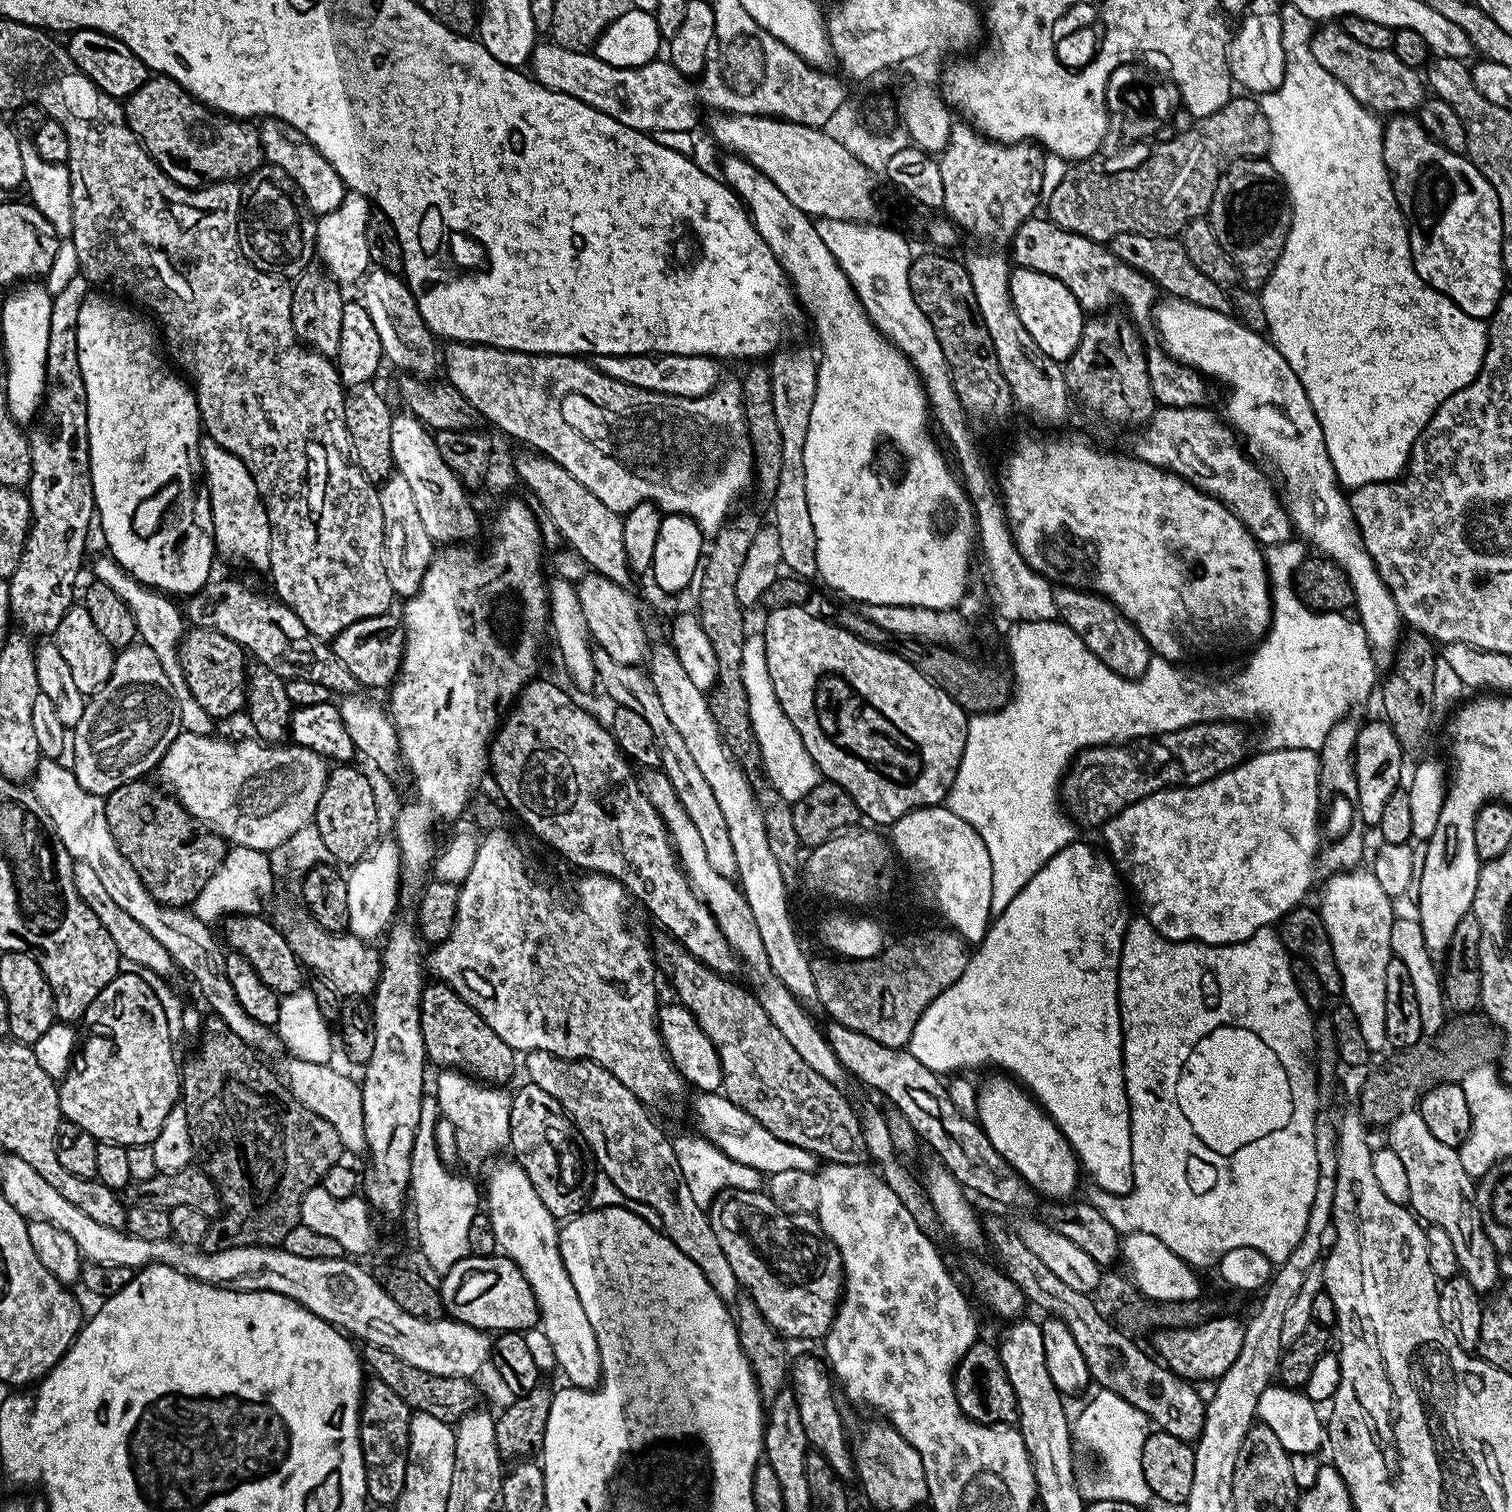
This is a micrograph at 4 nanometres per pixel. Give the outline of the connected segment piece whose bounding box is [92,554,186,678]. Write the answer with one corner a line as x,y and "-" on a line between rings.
103,555
92,564
93,579
97,583
110,586
110,590
114,590
114,594
118,594
118,598
122,598
128,603
128,609
132,611
132,617
136,619
139,639
155,650
158,654
158,660
162,662
162,670
166,670
168,676
179,677
182,672
182,660
178,655
178,649
186,635
185,613
179,607
176,609
171,604
173,601
165,593
153,590
148,585
140,583
139,580
129,575
111,555

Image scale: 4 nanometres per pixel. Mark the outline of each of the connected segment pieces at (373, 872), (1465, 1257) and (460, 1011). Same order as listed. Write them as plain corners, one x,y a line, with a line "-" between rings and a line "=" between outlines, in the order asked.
392,838
381,839
368,855
347,869
347,931
351,935
372,942
375,936
383,937
387,933
397,915
396,899
402,896
400,869
400,847
=
1416,1110
1402,1113
1395,1122
1387,1125
1386,1132
1388,1132
1387,1147
1392,1148
1394,1154
1398,1154
1399,1160
1402,1161
1402,1167
1406,1169
1406,1178
1410,1181
1408,1204
1411,1211
1425,1225
1446,1230
1446,1235
1449,1236
1450,1243
1454,1246
1454,1254
1458,1254
1462,1275
1470,1282
1470,1286
1474,1286
1476,1292
1491,1293
1501,1283
1500,1264
1496,1261
1498,1253
1482,1226
1482,1218
1476,1205
1474,1178
1470,1174
1466,1174
1466,1170
1462,1170
1462,1158
1459,1151
1445,1146
1443,1142
1438,1142
1438,1138
1434,1138
1434,1134
1430,1134
1426,1122
1422,1122
1419,1111
=
439,982
425,983
420,994
420,1025
424,1039
424,1054
441,1069
454,1068
474,1076
485,1084
507,1085
512,1076
514,1053
469,1004
462,1002
449,986

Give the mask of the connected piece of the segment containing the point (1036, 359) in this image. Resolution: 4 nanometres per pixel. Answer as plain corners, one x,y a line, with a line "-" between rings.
976,252
966,260
982,322
986,330
990,330
990,342
994,342
994,354
998,354
998,366
1002,366
1002,374
1010,386
1013,401
1019,407
1021,404
1032,416
1041,416
1044,420
1060,420
1067,414
1068,404
1070,405
1064,368
1061,361
1051,360
1042,354
1034,338
1030,338
1030,330
1022,326
1022,318
1018,318
1018,312
1014,310
1010,294
1013,269
1008,268
1009,257
1005,253
1004,256
1000,252

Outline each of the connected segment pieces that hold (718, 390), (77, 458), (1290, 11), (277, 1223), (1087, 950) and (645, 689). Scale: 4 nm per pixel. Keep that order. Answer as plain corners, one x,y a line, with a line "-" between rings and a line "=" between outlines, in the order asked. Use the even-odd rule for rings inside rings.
452,342
445,348
448,349
445,352
443,349
442,352
442,372
448,375
445,376
447,383
453,384
458,390
458,394
462,394
462,398
466,398
466,402
470,402
470,406
474,406
485,421
489,420
494,427
501,428
506,435
521,440
524,446
552,459
558,466
564,467
590,494
598,498
603,506
608,506
614,512
625,514
638,506
639,503
651,501
661,513
688,516
696,523
701,532
715,534
724,527
729,519
730,504
734,503
751,484
754,484
754,457
752,443
748,437
746,418
744,417
744,399
742,398
739,379
721,379
716,388
705,396
678,398
677,396
667,396
650,390
642,390
638,386
630,386
626,382
618,382
614,378
599,372
595,363
589,362
579,355
553,356
535,352
511,352
505,348
491,348
489,344
465,344
463,342
-
571,408
588,408
588,436
582,429
576,428
574,421
568,420
568,411
=
79,274
71,278
70,282
52,299
52,314
50,316
50,346
46,357
46,395
42,401
42,415
39,417
38,424
41,428
36,433
31,433
28,445
30,446
30,458
32,459
32,473
26,485
26,493
29,500
29,510
31,512
31,528
28,530
28,538
25,542
24,553
21,556
17,569
11,579
7,581
8,586
8,607
11,615
20,619
20,624
32,636
51,637
57,630
59,623
69,607
74,604
72,595
76,592
76,579
80,576
80,563
84,560
84,543
88,540
88,523
93,523
94,513
96,512
96,495
92,489
92,475
88,465
88,415
86,414
86,386
82,382
82,370
78,366
78,310
82,310
82,302
87,300
90,295
90,285
88,280
=
1287,3
1279,9
1279,13
1282,50
1285,52
1284,77
1281,85
1274,92
1261,95
1259,102
1262,114
1266,114
1266,122
1272,135
1272,147
1268,149
1267,159
1286,193
1292,213
1292,225
1288,228
1282,254
1259,293
1268,323
1267,335
1305,391
1305,398
1324,436
1325,448
1336,471
1336,479
1348,490
1355,490
1367,484
1387,484
1407,469
1408,456
1412,453
1414,442
1419,438
1422,429
1428,425
1438,406
1442,406
1442,402
1446,402
1450,394
1458,394
1458,390
1474,382
1484,361
1486,324
1485,321
1476,320
1470,314
1466,314
1449,296
1434,290
1414,270
1412,252
1408,248
1408,223
1404,221
1404,215
1396,204
1392,179
1388,177
1384,165
1384,134
1381,121
1376,121
1379,119
1367,108
1363,108
1354,98
1354,94
1350,94
1350,90
1346,90
1346,86
1338,82
1338,78
1334,78
1329,72
1322,70
1322,66
1318,66
1311,45
1314,22
1306,18
1302,10
=
219,1018
211,1019
203,1021
198,1033
200,1045
196,1048
196,1057
188,1065
183,1065
182,1068
182,1106
186,1110
186,1122
190,1122
192,1155
195,1163
215,1182
216,1189
220,1191
220,1203
223,1208
222,1215
209,1223
208,1237
204,1239
202,1248
203,1251
210,1253
222,1248
241,1248
242,1246
254,1246
255,1244
280,1246
283,1245
286,1234
290,1234
290,1230
294,1230
294,1226
300,1224
302,1198
308,1191
317,1187
323,1181
326,1170
330,1170
330,1166
341,1163
342,1149
338,1138
338,1130
334,1130
334,1126
330,1122
326,1122
326,1118
314,1114
314,1110
310,1110
305,1104
294,1099
283,1079
279,1075
275,1076
256,1057
259,1055
254,1051
252,1045
247,1044
242,1038
238,1038
238,1034
234,1034
234,1030
230,1030
230,1026
226,1026
224,1020
=
1073,842
1058,850
1058,854
1054,854
1054,858
1050,858
1050,862
1046,862
1042,870
1038,870
1038,874
1034,874
1034,878
1030,878
1030,882
1022,886
1014,902
1010,902
1010,906
1006,906
1006,910
1002,910
1002,914
989,923
988,933
971,953
962,978
958,978
954,986
938,994
938,998
934,998
934,1002
926,1006
906,1047
914,1054
914,1058
918,1058
918,1062
922,1062
922,1066
937,1074
960,1074
963,1073
960,1072
963,1068
988,1068
993,1064
996,1067
993,1069
1015,1078
1035,1096
1048,1117
1056,1123
1058,1130
1062,1130
1066,1142
1070,1142
1070,1146
1076,1151
1076,1159
1080,1161
1087,1179
1089,1176
1095,1187
1112,1196
1127,1196
1132,1191
1132,1143
1130,1106
1124,1085
1124,1031
1120,1025
1120,955
1130,913
1124,909
1124,888
1120,885
1121,873
1117,865
1107,855
1099,856
1090,845
1080,843
=
593,647
590,652
590,659
595,675
598,677
598,684
604,687
604,692
613,700
613,705
634,710
634,714
639,714
650,726
651,733
654,734
654,742
658,746
660,755
659,771
674,786
674,794
678,802
682,802
682,810
690,814
690,822
698,829
698,834
702,838
704,849
706,850
706,862
714,866
714,870
721,876
729,878
735,877
736,864
733,843
730,842
729,827
726,826
725,815
722,814
721,807
711,790
710,784
698,770
697,763
693,761
693,756
689,753
689,748
685,747
681,735
677,728
666,718
665,709
661,705
661,699
651,684
651,678
643,667
634,664
622,664
614,662
606,650

